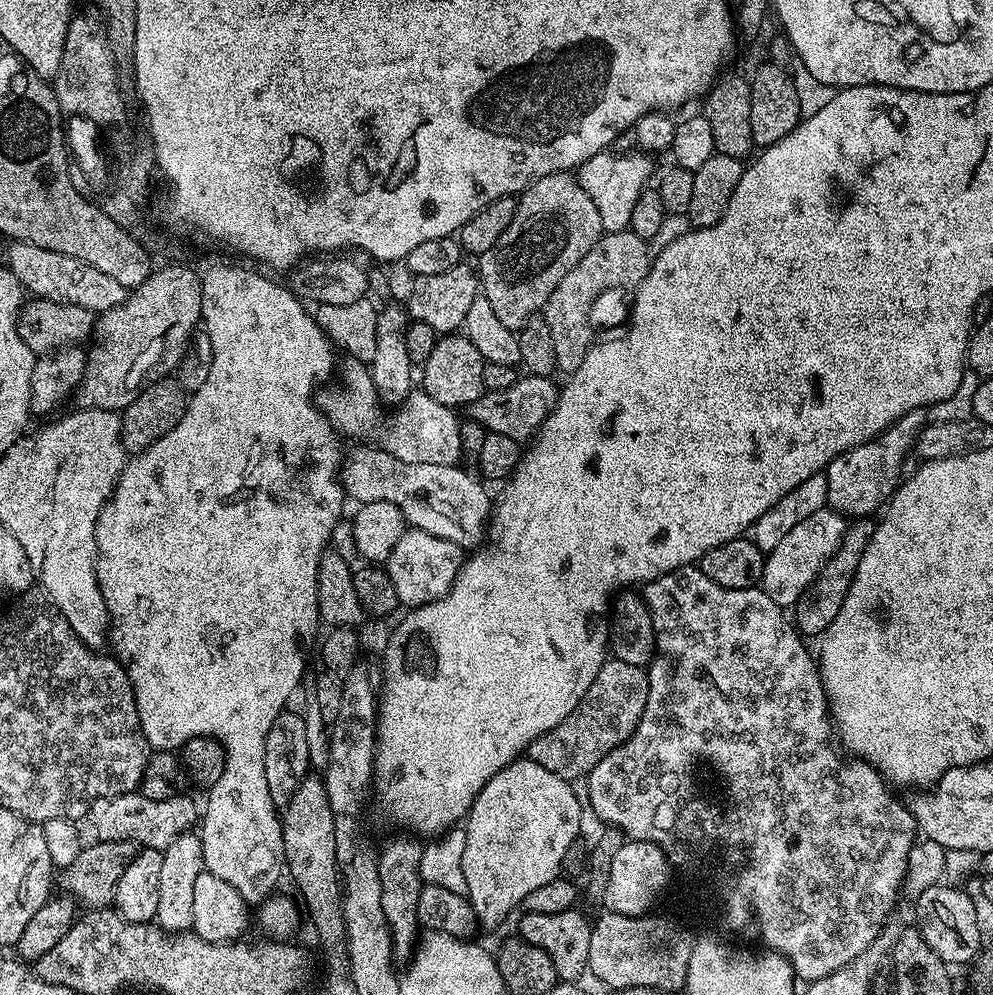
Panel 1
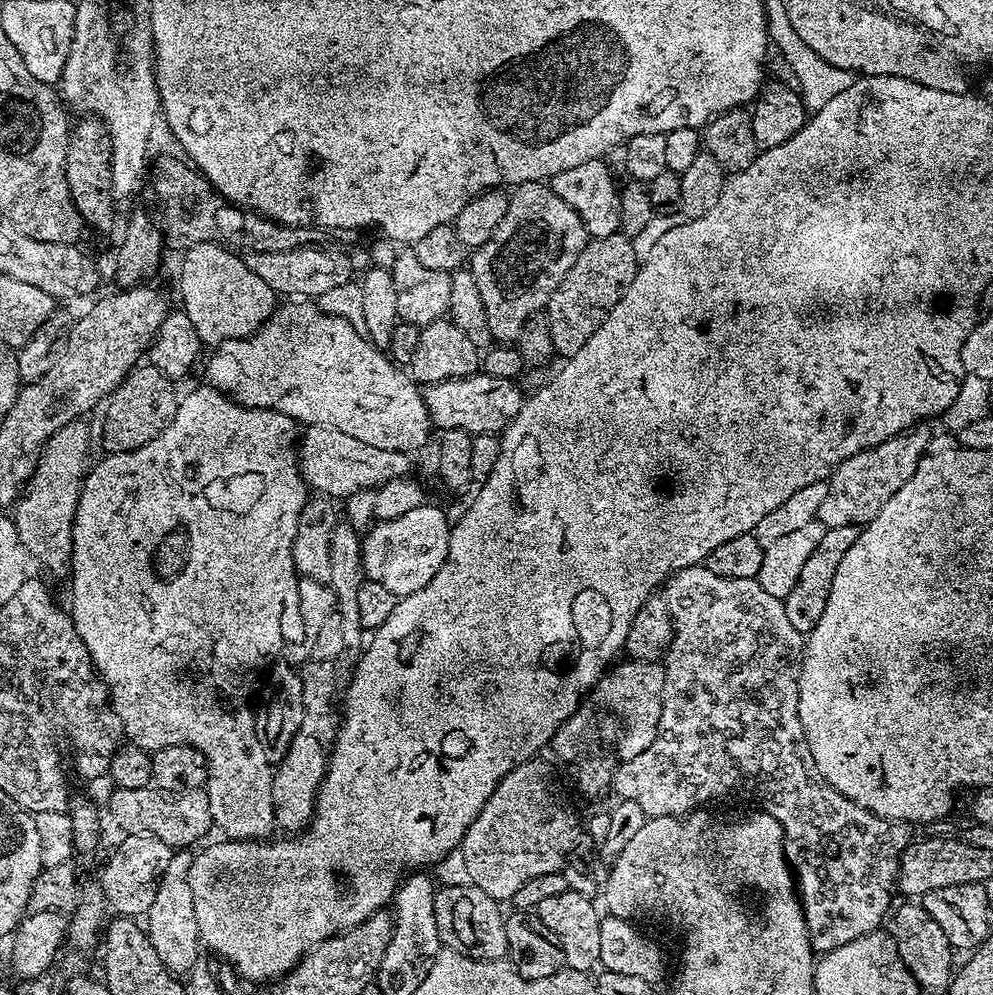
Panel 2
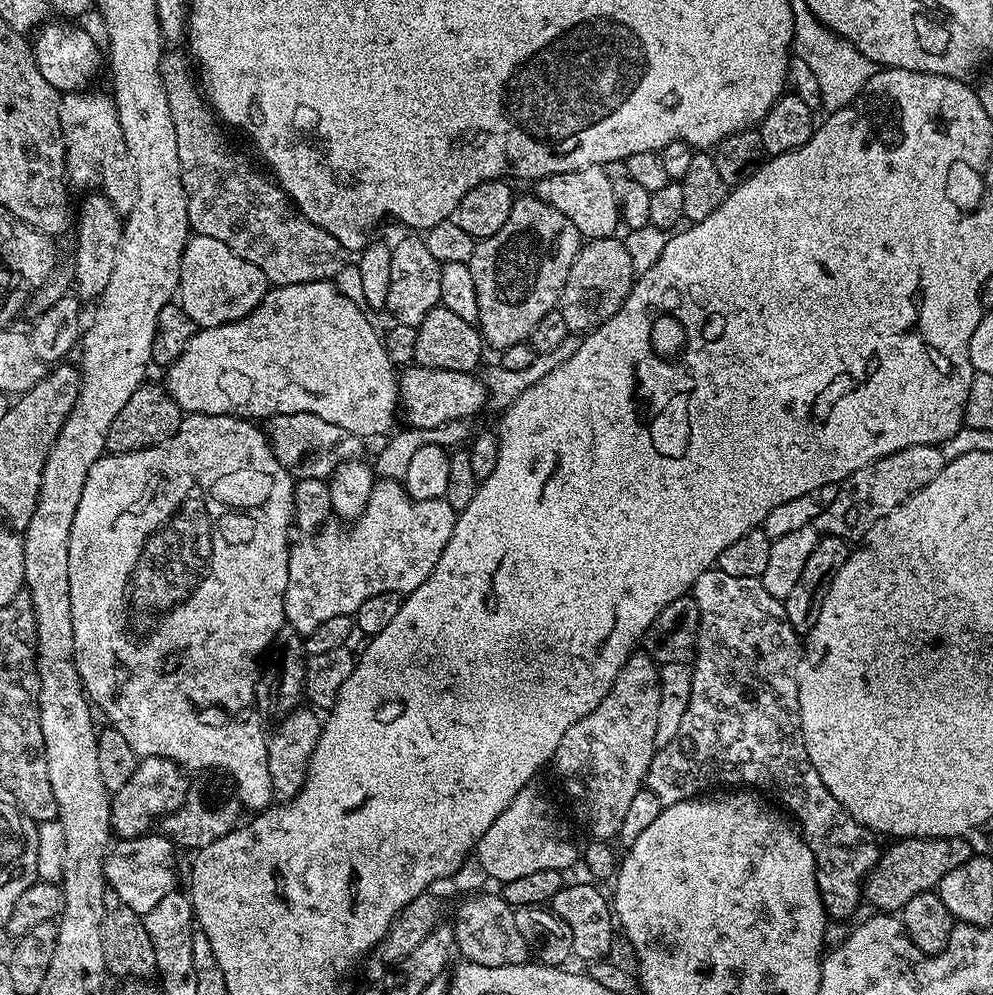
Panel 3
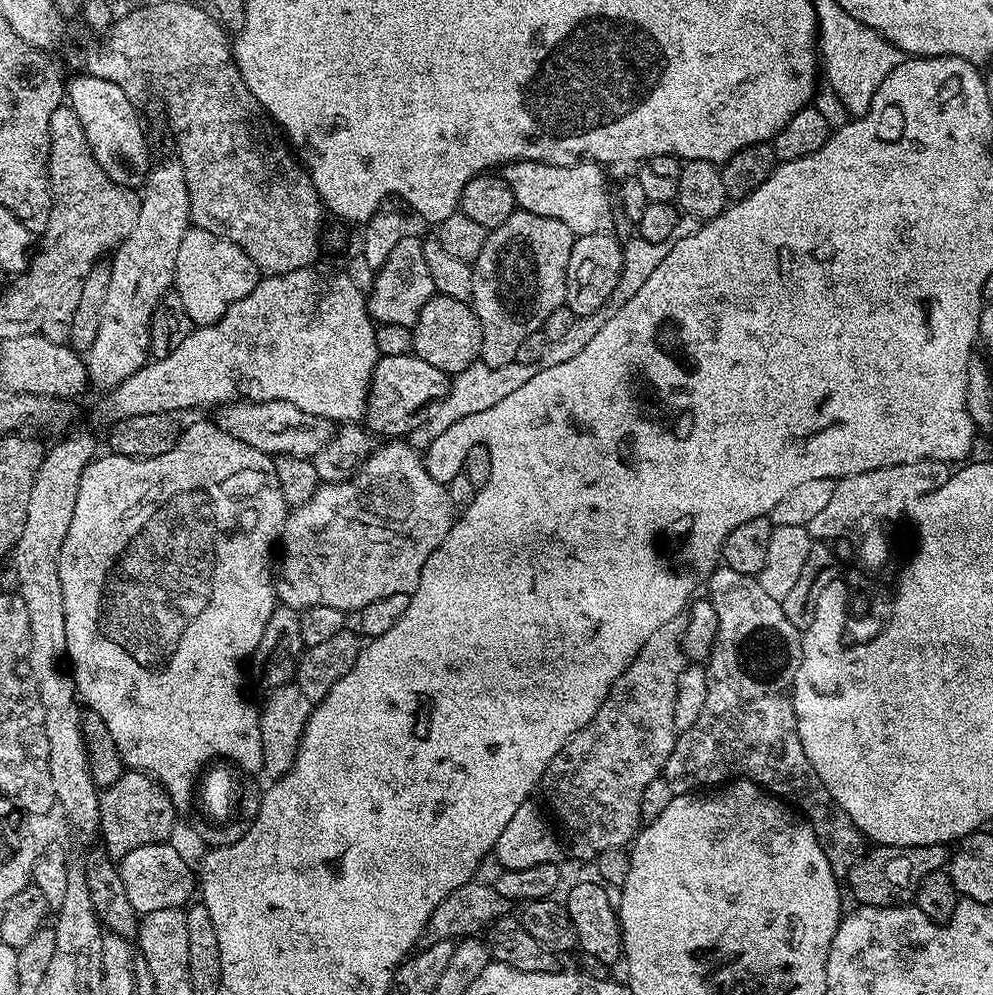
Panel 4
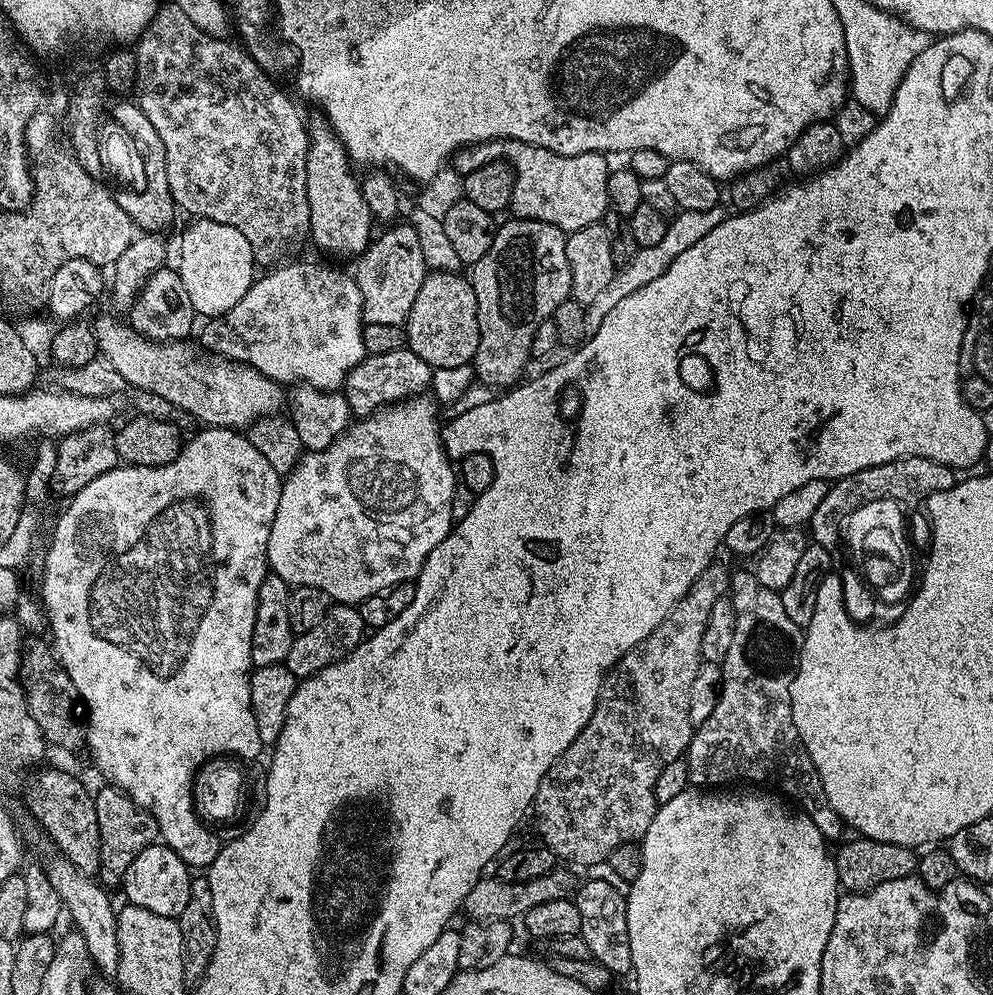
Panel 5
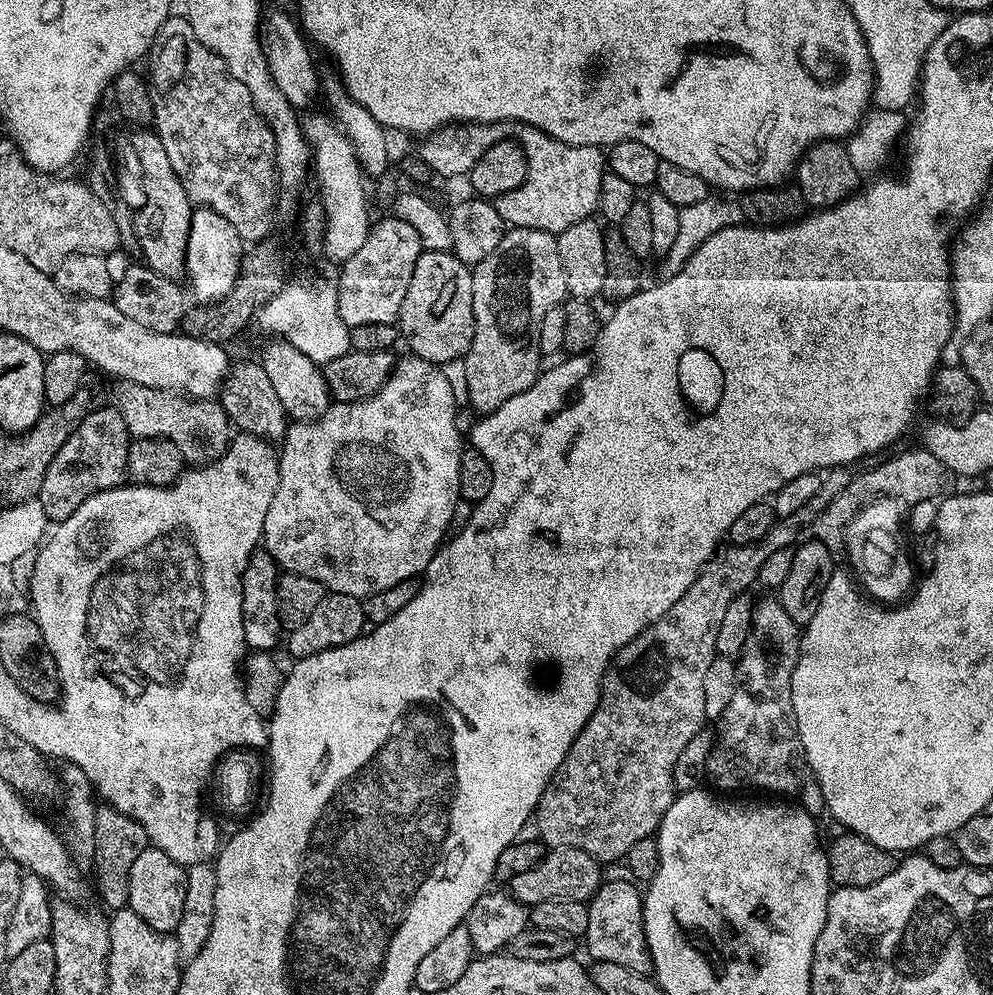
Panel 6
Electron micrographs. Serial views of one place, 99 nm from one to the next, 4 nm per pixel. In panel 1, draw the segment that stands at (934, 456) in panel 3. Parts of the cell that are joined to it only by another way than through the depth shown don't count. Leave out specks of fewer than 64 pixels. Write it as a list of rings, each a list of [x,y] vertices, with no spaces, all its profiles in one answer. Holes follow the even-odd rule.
[[[915,408],[902,418],[898,418],[885,432],[878,434],[873,440],[854,446],[844,455],[834,458],[826,469],[828,477],[828,503],[845,518],[868,518],[879,513],[891,500],[893,492],[901,483],[900,467],[904,459],[916,447],[920,431],[930,423],[925,409]],[[877,511],[877,512],[876,512]],[[876,512],[876,513],[872,513]]]

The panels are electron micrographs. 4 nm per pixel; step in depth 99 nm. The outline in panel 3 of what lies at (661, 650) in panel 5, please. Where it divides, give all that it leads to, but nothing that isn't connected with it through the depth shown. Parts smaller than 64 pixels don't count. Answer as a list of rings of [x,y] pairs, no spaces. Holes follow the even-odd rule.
[[[637,651],[614,678],[606,698],[586,718],[574,722],[558,742],[556,776],[572,803],[573,814],[593,840],[619,837],[630,801],[640,792],[657,750],[659,705],[658,665],[647,652]]]

